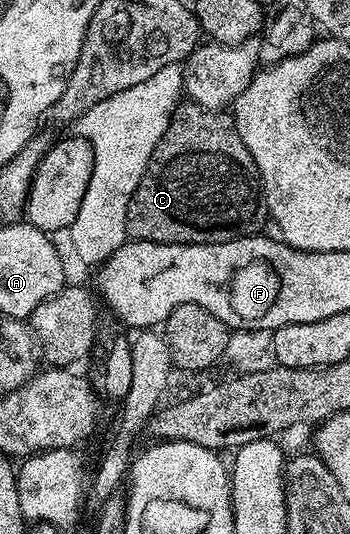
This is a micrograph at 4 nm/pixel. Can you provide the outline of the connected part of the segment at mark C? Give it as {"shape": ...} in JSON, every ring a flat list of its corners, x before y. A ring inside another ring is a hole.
{"shape":[[191,101,181,102,174,114,172,114,172,120,166,129,166,133,162,133,162,141,158,141,158,145,148,162,146,173,130,201,130,209,126,213,126,229,129,236,133,240,141,239,151,243,225,243,231,239,243,239,246,235,257,234,263,228,260,226,263,225,264,219,266,223,266,208,262,198,260,175,256,172,256,166,246,149,246,145,242,145,231,118,219,111,208,111]]}

